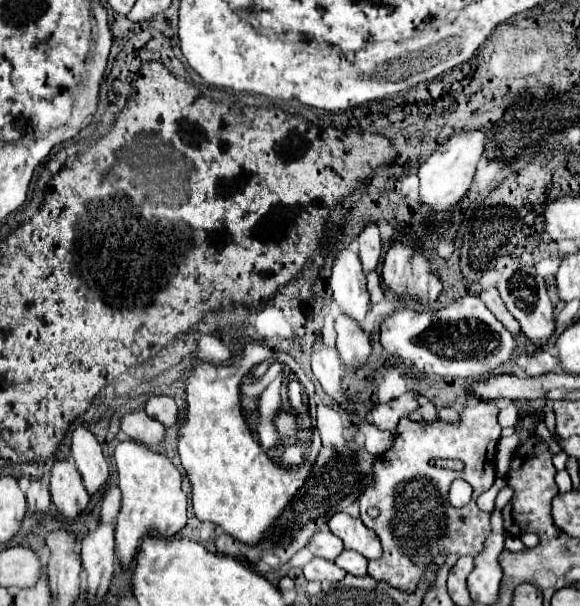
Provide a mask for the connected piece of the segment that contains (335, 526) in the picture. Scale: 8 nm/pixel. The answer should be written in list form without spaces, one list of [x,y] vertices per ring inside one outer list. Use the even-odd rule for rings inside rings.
[[[339,512],[327,522],[327,526],[335,536],[339,536],[343,540],[345,548],[363,554],[367,560],[379,558],[379,554],[381,554],[379,538],[373,534],[373,530],[369,530],[361,522],[361,518],[353,518],[345,512]]]

